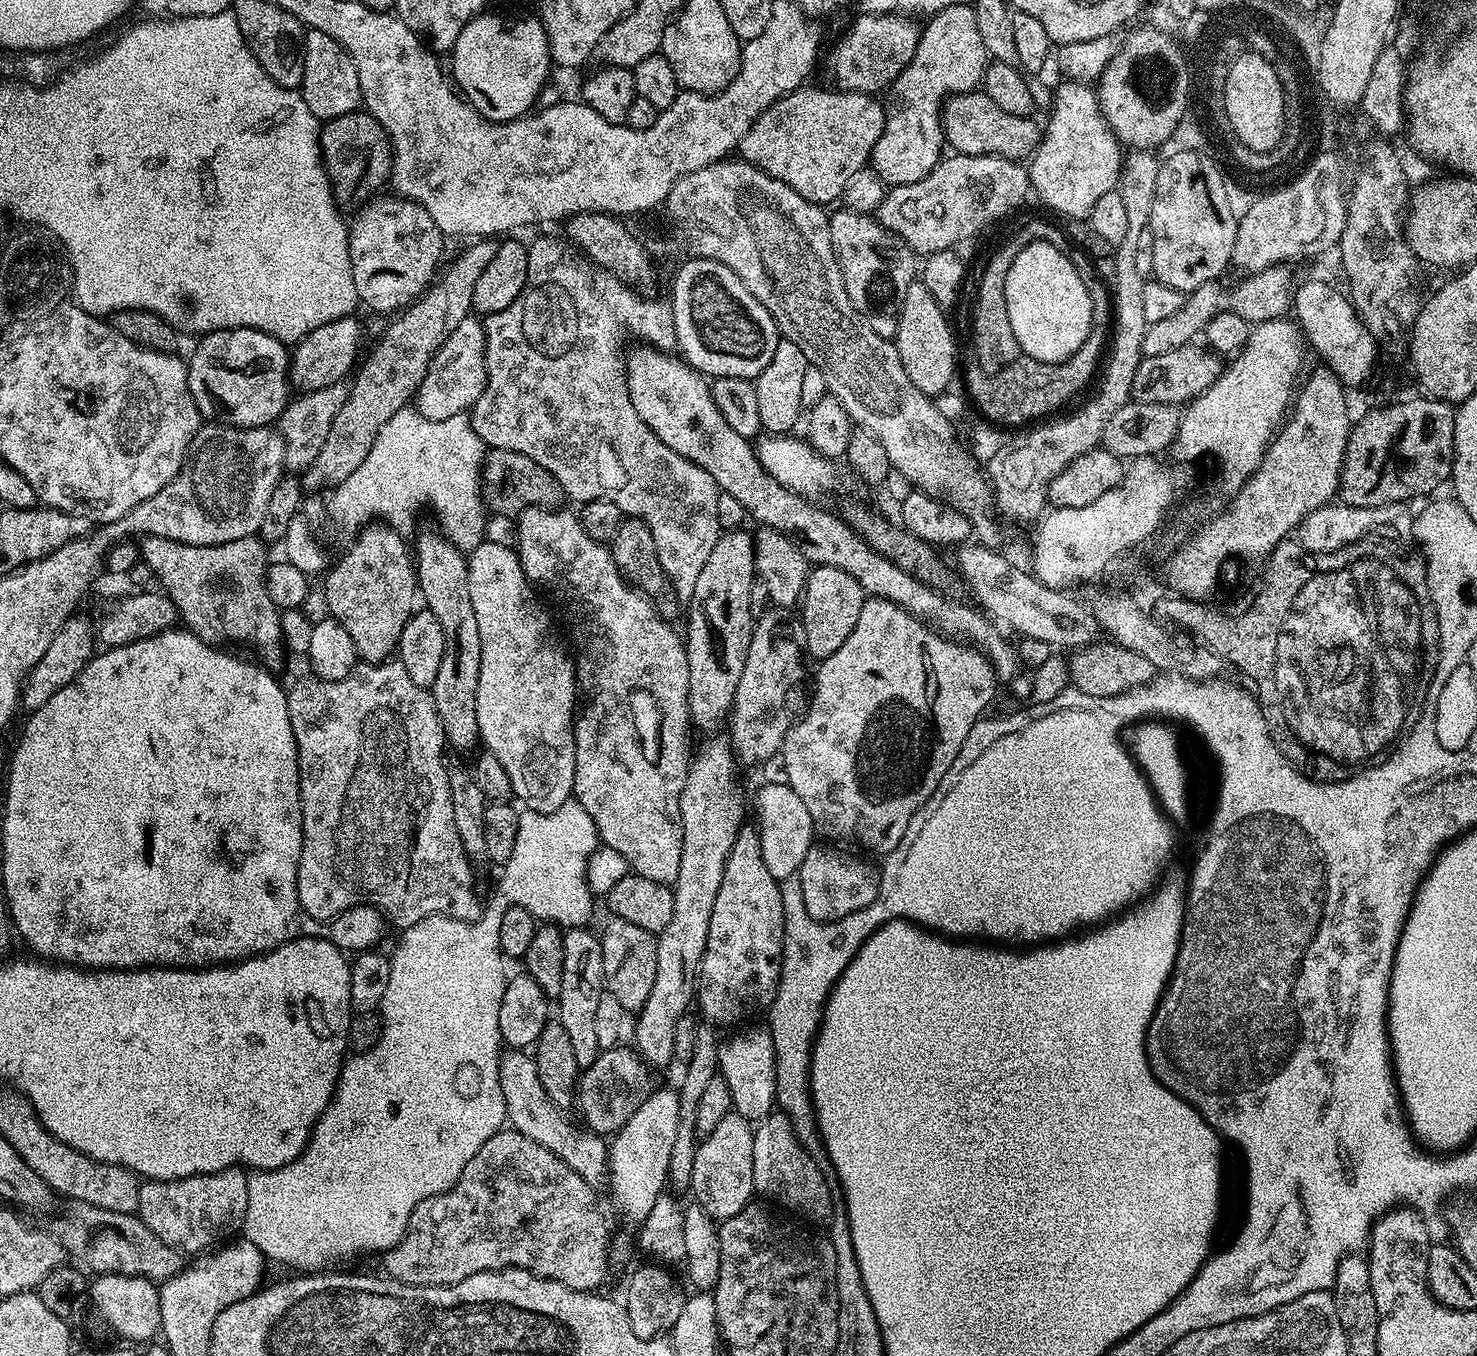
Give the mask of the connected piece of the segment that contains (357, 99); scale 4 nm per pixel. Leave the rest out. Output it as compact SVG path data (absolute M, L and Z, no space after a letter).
M307 29L304 34L304 77L299 91L310 112L317 121L333 120L342 114L357 111L362 104L360 87L358 86L358 70L354 70L354 62L342 45L330 38L330 34L322 34L322 30Z

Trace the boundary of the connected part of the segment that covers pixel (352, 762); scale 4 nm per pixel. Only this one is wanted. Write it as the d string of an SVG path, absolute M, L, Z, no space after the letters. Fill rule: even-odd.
M389 658L382 664L370 664L367 662L357 663L356 669L346 678L341 680L322 680L315 674L308 674L305 680L297 682L293 688L287 689L288 693L288 713L290 714L290 726L294 730L294 738L296 739L296 753L300 759L300 805L302 806L302 846L300 847L300 857L298 858L298 870L296 871L296 889L298 890L298 902L302 906L302 910L306 910L306 914L310 914L315 920L323 920L325 922L343 917L345 914L351 913L352 909L359 908L361 904L371 904L373 908L380 909L385 917L388 916L397 924L397 929L403 930L409 928L414 922L418 922L427 916L449 916L450 918L458 918L459 920L478 920L482 915L480 909L480 896L476 893L476 876L472 873L474 868L473 861L469 860L466 850L462 846L462 838L458 834L457 827L454 826L454 806L450 806L450 782L448 781L449 765L444 764L444 752L446 753L446 741L444 731L440 725L438 718L438 710L432 701L432 693L429 689L422 686L414 686L414 682L410 682L410 674L406 674L406 666L402 666L399 659Z

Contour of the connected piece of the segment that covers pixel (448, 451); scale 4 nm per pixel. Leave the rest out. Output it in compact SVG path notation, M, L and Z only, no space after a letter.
M412 406L398 410L380 428L370 454L366 454L366 462L335 487L332 516L351 530L380 521L408 534L420 508L429 504L440 519L439 531L461 552L473 552L486 539L486 505L480 483L485 451L486 446L472 429L467 415L431 420Z

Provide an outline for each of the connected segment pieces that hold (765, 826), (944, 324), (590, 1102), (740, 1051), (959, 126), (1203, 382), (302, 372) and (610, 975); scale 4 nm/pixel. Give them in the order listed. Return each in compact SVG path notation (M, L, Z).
M787 782L780 784L764 784L756 792L756 821L755 827L760 834L762 858L766 862L766 870L775 880L781 882L793 879L802 866L802 858L814 846L814 829L810 810L806 810L802 798L794 794Z
M914 282L906 290L894 343L906 374L910 374L910 382L914 382L922 394L933 398L949 391L951 384L948 383L956 372L956 336L948 325L948 316L949 313L934 302L934 294L926 290L923 282Z
M624 1047L603 1049L600 1057L581 1071L576 1082L575 1111L580 1111L583 1127L597 1136L615 1136L630 1114L634 1114L640 1103L654 1091L653 1073L642 1063L635 1047Z
M765 1025L750 1026L718 1046L717 1067L728 1088L733 1109L749 1122L765 1118L775 1107L776 1055L773 1036Z
M983 90L959 92L957 96L949 96L944 102L942 119L947 147L953 153L962 156L1001 156L1007 160L1023 161L1036 151L1042 135L1041 125L1036 125L1035 119L1018 114L1006 114L1006 110L1002 110L1002 106L998 106L998 102L990 99Z
M1185 346L1166 350L1166 354L1144 356L1138 370L1134 373L1132 400L1184 406L1195 400L1197 396L1201 396L1206 390L1210 390L1210 386L1214 386L1214 382L1218 382L1220 377L1221 357L1207 347L1192 347Z
M351 315L338 318L334 322L326 322L326 326L310 330L310 334L291 349L288 378L297 393L322 390L326 386L347 381L353 375L361 359L360 324L356 319L355 315Z
M615 918L609 921L604 932L599 933L606 992L622 1002L625 1013L636 1014L650 998L650 990L654 987L654 974L658 974L656 936L642 930L642 926L634 926L634 922Z

